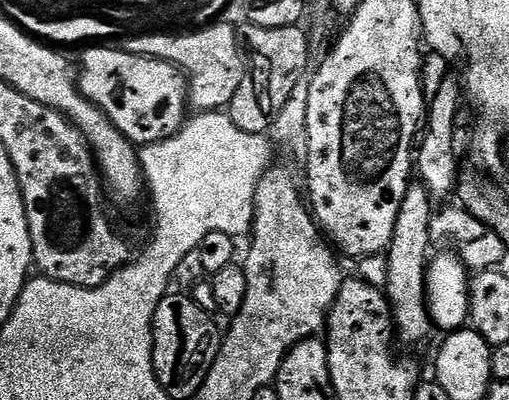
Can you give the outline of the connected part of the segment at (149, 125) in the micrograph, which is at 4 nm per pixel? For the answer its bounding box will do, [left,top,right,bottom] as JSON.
[77,46,189,146]

